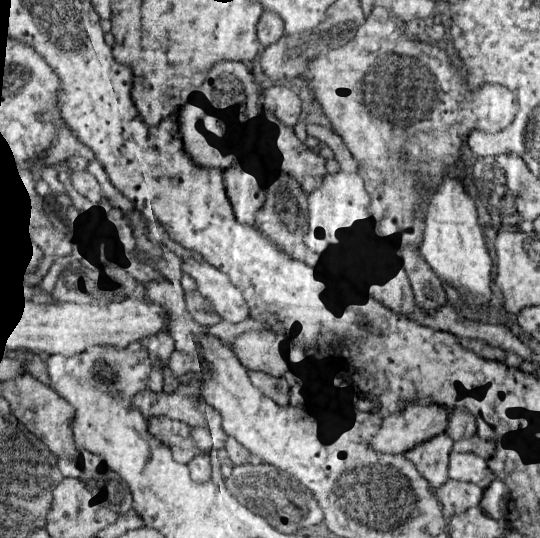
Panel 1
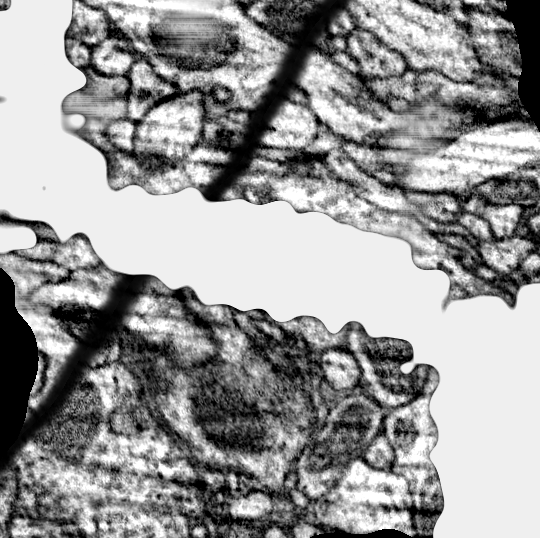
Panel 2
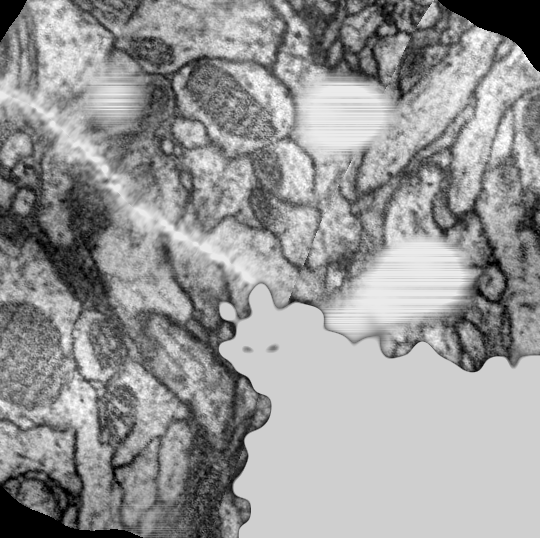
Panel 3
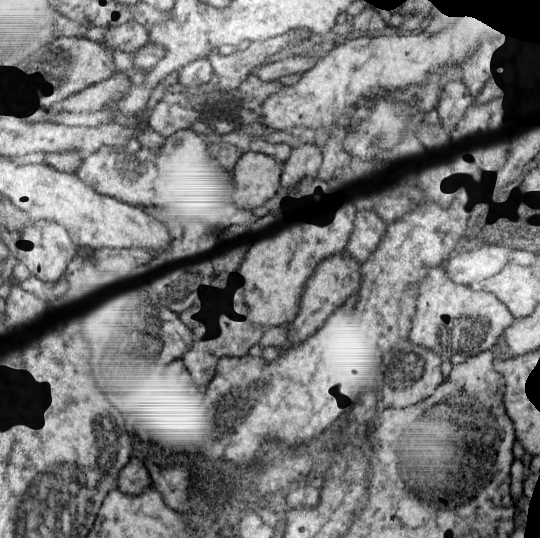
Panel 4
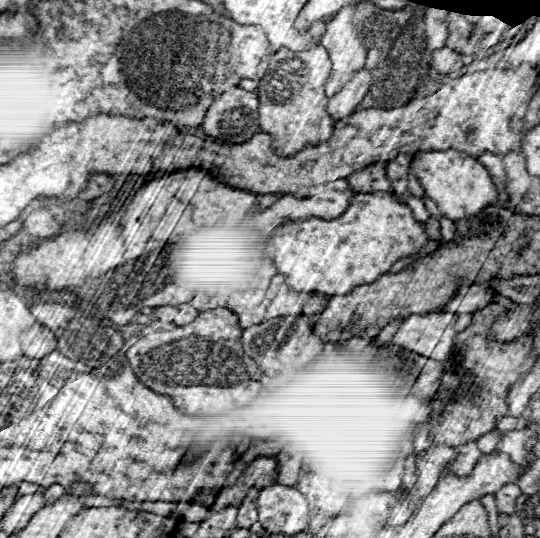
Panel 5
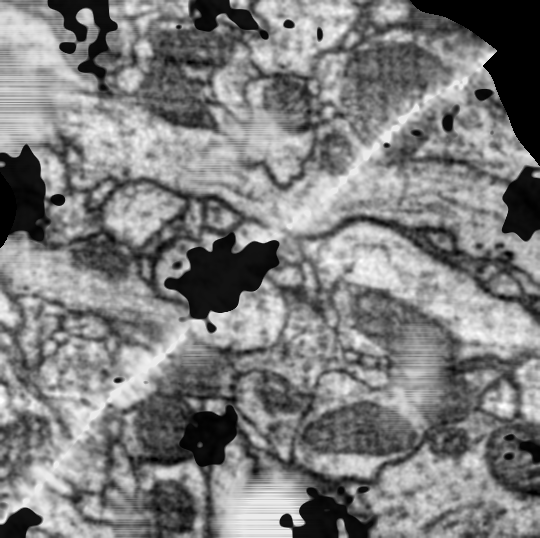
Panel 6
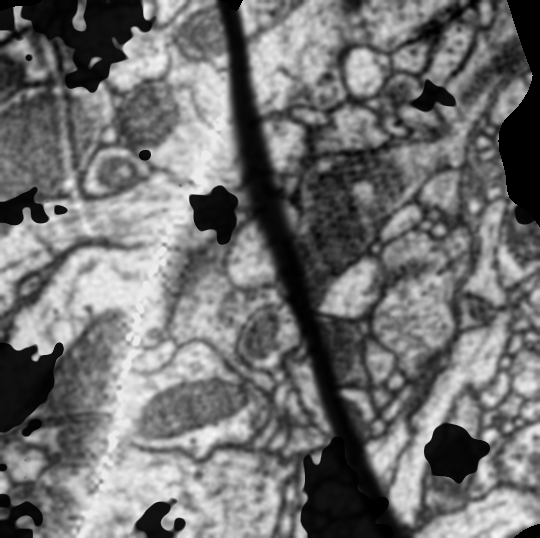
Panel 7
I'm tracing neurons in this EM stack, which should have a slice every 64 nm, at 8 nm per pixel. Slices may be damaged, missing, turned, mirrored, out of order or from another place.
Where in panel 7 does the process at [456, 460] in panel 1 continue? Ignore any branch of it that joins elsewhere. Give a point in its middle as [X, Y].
[367, 69]

